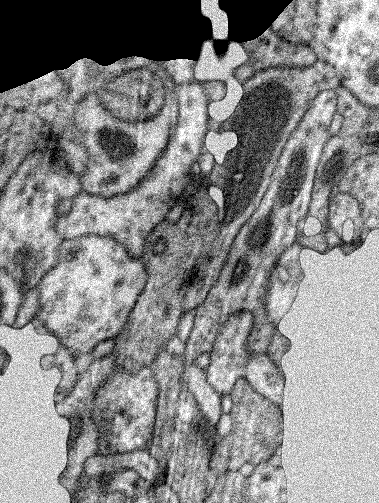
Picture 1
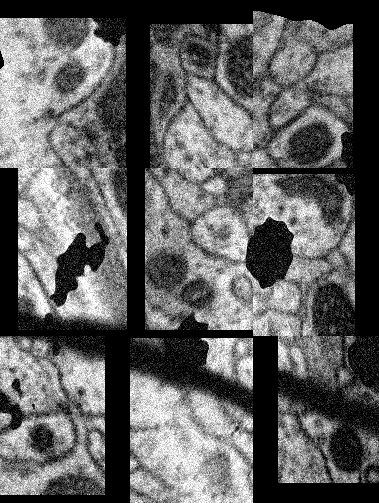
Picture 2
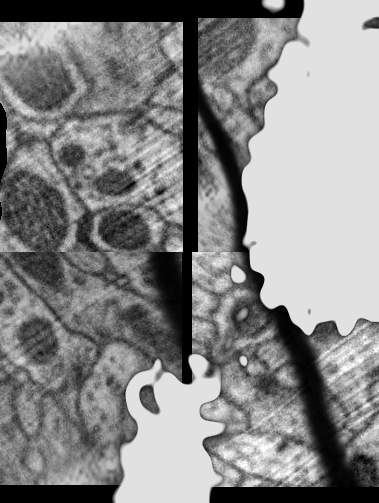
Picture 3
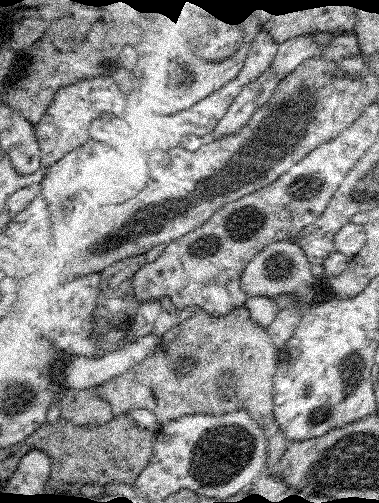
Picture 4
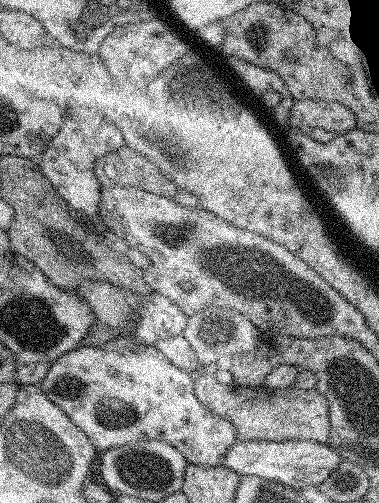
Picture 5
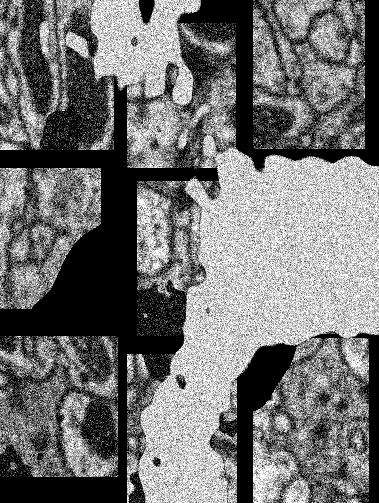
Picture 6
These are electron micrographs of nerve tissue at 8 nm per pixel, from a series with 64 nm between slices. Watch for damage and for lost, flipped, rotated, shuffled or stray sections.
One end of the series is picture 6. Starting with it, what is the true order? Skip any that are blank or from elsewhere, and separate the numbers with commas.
6, 1, 2, 4, 3, 5

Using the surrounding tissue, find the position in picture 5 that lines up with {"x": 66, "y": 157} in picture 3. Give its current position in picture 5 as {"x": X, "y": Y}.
{"x": 63, "y": 395}

